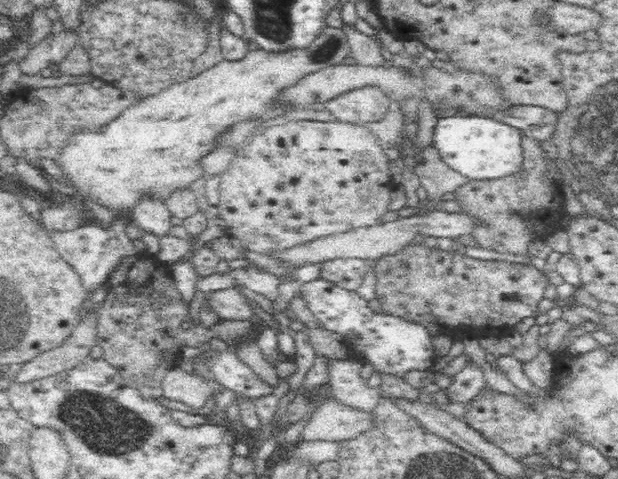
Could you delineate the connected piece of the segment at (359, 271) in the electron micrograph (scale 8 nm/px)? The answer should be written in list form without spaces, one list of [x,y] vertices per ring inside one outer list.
[[[338,258],[323,262],[319,273],[322,281],[332,283],[346,291],[356,291],[363,283],[370,266],[357,258]]]

